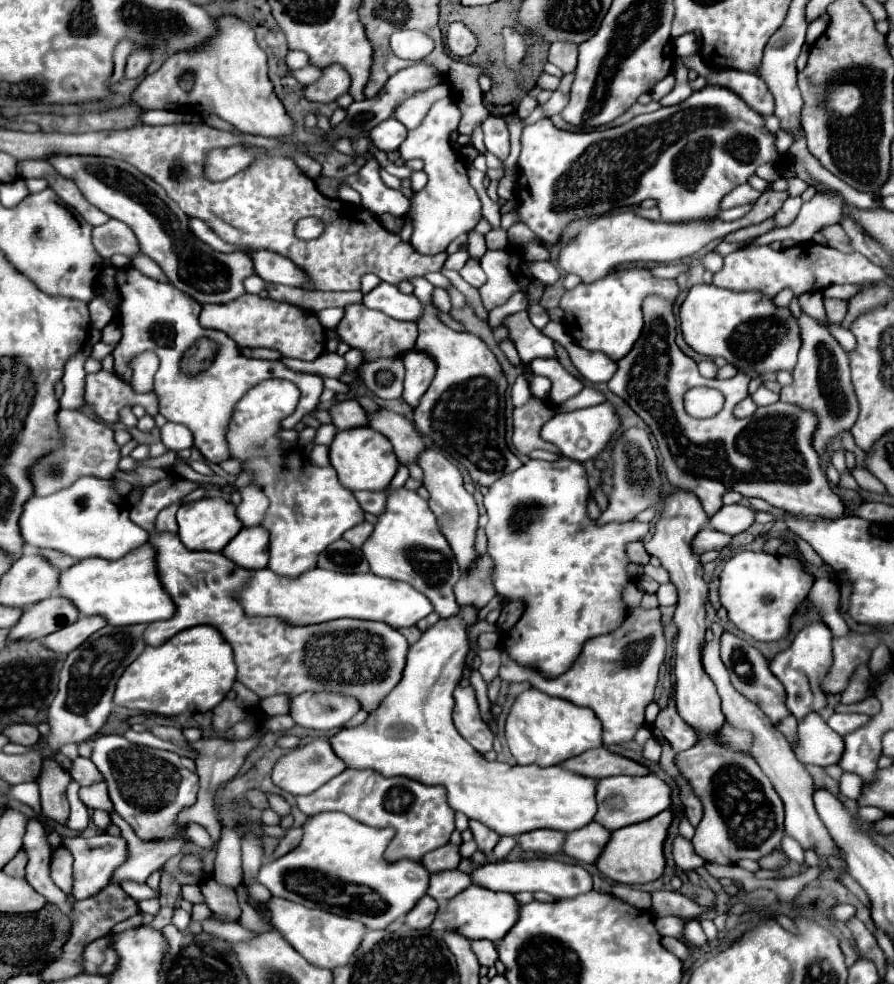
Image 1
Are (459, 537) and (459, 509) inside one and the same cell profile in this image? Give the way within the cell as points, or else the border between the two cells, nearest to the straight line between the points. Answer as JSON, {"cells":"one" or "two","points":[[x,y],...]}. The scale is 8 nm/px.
{"cells":"one","points":[[458,523]]}

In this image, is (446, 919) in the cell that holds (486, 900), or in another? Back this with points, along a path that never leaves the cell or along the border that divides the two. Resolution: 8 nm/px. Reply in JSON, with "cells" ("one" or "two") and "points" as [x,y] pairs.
{"cells":"one","points":[[452,922]]}

